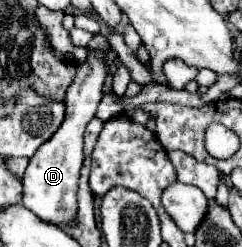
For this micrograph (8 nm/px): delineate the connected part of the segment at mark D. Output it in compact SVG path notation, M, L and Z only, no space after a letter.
M102 51L96 55L88 55L84 65L78 65L78 75L76 81L70 85L66 91L66 115L58 131L42 145L34 157L30 159L26 171L24 171L24 207L32 209L38 217L44 221L56 223L56 225L76 225L76 211L78 211L78 201L76 201L76 191L78 191L78 179L80 179L80 167L82 167L82 135L86 123L96 115L98 103L102 99L102 87L106 79L106 67L104 67L104 57Z

